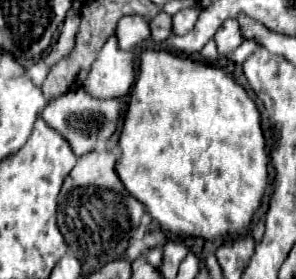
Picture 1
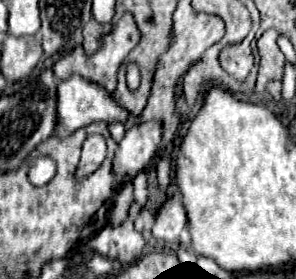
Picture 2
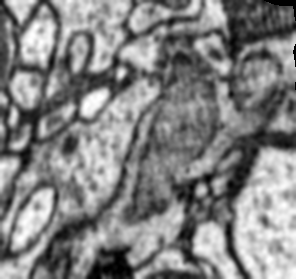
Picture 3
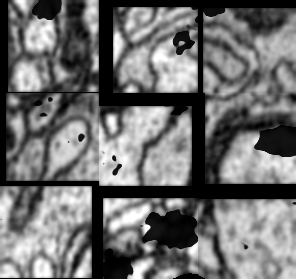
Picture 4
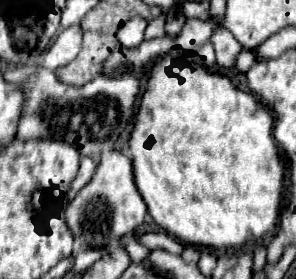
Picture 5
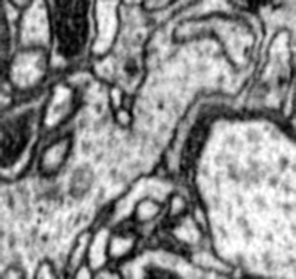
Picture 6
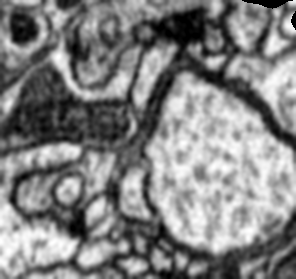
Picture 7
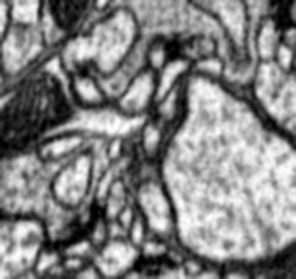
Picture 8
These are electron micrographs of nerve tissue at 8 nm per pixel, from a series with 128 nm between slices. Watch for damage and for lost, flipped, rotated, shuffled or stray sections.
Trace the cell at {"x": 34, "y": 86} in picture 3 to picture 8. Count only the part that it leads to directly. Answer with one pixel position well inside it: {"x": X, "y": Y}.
{"x": 22, "y": 47}

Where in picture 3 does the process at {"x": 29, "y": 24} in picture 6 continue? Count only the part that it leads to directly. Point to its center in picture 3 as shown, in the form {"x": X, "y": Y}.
{"x": 36, "y": 45}

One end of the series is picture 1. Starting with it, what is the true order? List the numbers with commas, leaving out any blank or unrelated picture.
1, 5, 7, 8, 2, 6, 4, 3

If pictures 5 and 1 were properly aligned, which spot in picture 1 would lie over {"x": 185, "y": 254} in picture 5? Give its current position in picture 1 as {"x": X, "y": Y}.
{"x": 182, "y": 255}

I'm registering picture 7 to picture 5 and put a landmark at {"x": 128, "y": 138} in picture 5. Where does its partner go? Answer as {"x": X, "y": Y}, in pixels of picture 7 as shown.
{"x": 129, "y": 141}

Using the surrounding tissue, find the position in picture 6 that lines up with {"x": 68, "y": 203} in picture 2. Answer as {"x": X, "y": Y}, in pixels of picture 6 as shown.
{"x": 65, "y": 202}

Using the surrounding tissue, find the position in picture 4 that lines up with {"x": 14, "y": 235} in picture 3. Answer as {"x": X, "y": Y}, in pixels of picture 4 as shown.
{"x": 7, "y": 233}

